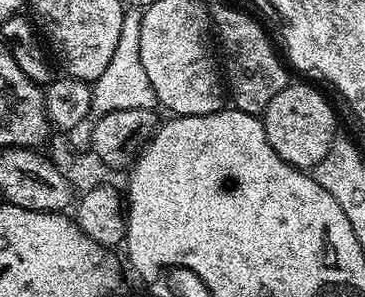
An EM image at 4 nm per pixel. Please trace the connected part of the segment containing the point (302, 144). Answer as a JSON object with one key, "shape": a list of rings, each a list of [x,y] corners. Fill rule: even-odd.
{"shape":[[[288,82],[287,87],[269,101],[261,116],[265,137],[269,137],[269,145],[273,145],[277,157],[300,169],[314,169],[337,138],[334,109],[317,88],[310,87],[315,85],[307,83]]]}

